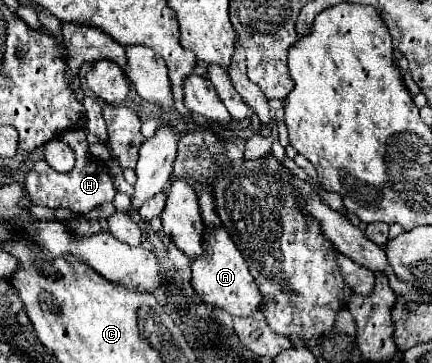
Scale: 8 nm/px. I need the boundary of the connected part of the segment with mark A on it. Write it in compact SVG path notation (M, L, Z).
M205 226L203 254L195 258L191 270L193 270L191 284L205 304L213 304L219 310L229 312L231 316L251 316L259 308L261 304L259 288L247 270L243 254L231 240L231 232L225 226Z

